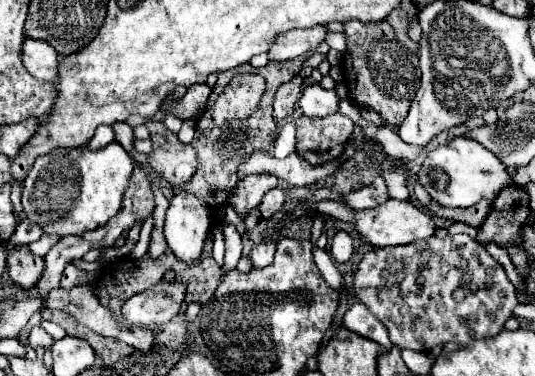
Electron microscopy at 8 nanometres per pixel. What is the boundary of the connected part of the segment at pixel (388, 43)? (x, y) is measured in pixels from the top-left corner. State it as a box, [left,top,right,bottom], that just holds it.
[342,20,420,128]

